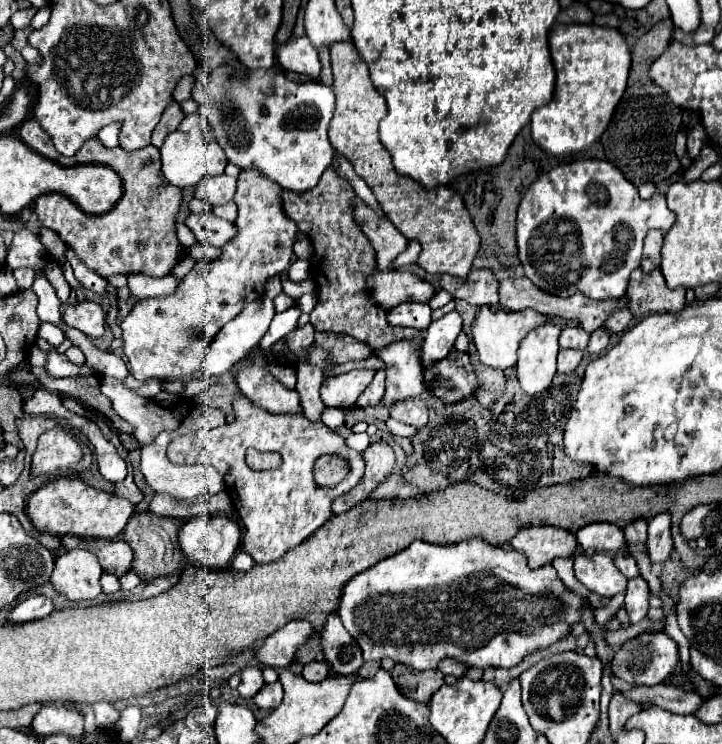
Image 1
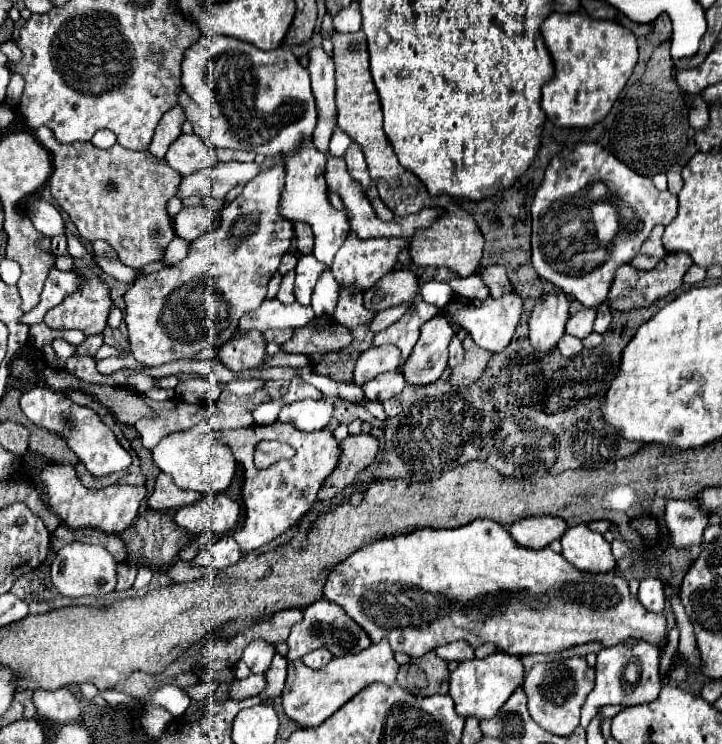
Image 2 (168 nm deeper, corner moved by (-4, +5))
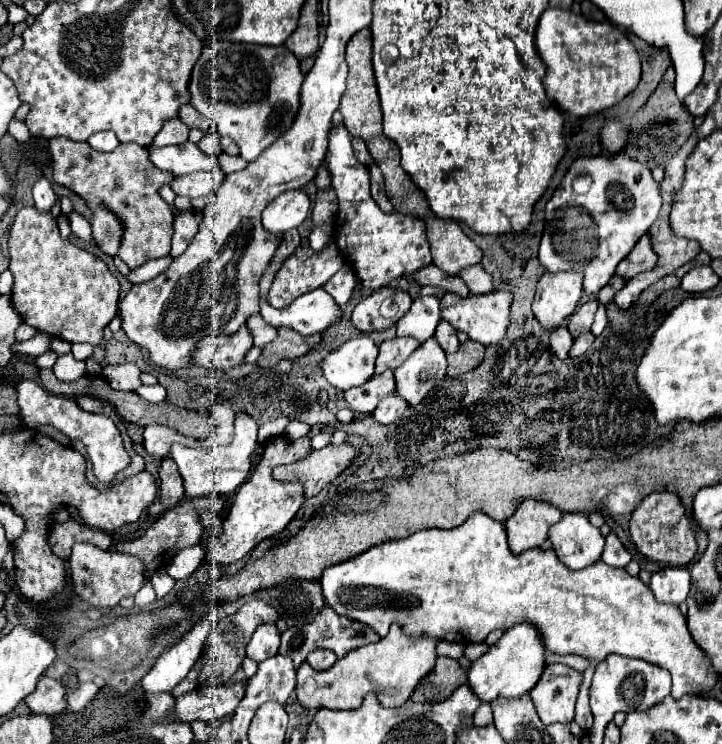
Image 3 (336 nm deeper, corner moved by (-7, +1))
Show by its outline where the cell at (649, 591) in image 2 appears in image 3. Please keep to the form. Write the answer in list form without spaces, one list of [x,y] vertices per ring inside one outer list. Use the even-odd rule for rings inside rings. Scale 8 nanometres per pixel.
[[[664,568],[652,574],[650,590],[660,604],[680,604],[690,590],[690,572],[686,568]]]

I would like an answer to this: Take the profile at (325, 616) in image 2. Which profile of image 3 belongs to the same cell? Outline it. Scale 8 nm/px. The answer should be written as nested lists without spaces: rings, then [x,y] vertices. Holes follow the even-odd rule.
[[[324,606],[312,622],[304,624],[302,628],[288,628],[288,630],[282,634],[280,654],[292,658],[294,666],[298,668],[298,666],[306,660],[308,652],[312,652],[312,650],[330,648],[332,652],[336,652],[336,656],[342,658],[342,656],[346,656],[350,650],[354,650],[354,648],[358,648],[358,646],[364,646],[364,644],[370,644],[370,642],[378,642],[378,640],[380,640],[380,636],[378,636],[372,628],[368,628],[368,626],[356,622],[356,620],[338,616],[330,606]]]

